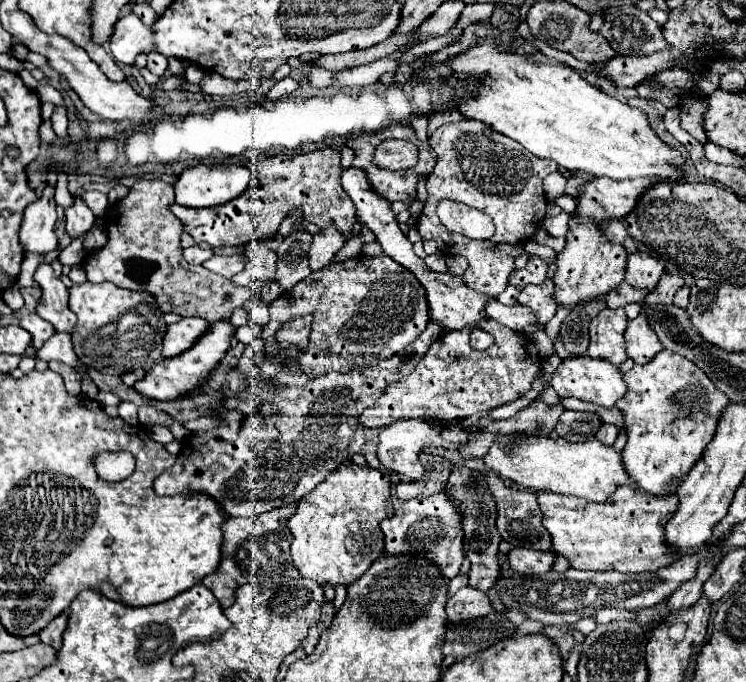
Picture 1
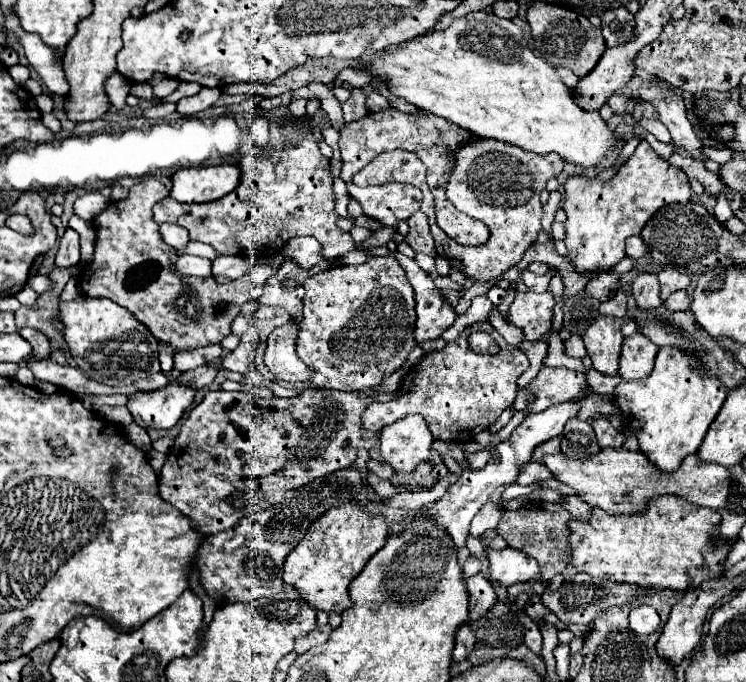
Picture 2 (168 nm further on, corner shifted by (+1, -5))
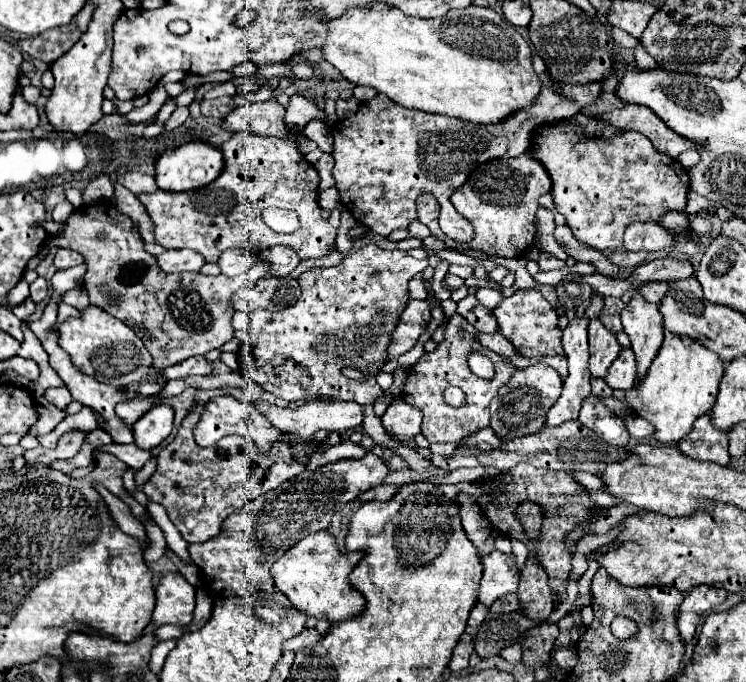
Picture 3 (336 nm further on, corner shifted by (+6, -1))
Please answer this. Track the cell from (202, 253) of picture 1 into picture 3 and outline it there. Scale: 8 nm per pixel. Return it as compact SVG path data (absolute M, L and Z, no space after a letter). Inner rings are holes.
M168 250L158 256L160 268L166 272L198 272L206 260L194 250Z

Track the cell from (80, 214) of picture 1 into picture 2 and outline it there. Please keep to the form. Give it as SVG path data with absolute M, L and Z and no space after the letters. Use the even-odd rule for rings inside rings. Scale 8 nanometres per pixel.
M67 228L61 242L59 242L55 266L57 268L71 268L75 264L79 264L79 234L75 230Z

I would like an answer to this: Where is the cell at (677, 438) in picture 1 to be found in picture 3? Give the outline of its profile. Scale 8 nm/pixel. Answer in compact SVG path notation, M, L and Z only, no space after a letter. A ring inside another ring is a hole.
M664 332L664 342L652 360L646 376L642 376L628 392L626 402L636 416L648 420L654 426L652 438L662 446L674 446L684 440L694 422L712 410L720 378L724 374L724 362L716 358L708 348L684 338L680 334Z

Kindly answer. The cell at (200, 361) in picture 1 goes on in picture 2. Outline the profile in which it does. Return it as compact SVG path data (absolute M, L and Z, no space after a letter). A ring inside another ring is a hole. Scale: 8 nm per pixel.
M177 382L161 390L129 396L129 412L133 420L145 430L169 430L183 416L185 408L193 402L195 390Z

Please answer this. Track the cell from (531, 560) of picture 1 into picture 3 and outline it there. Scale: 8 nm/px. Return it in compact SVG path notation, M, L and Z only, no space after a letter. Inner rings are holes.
M492 550L490 554L482 556L480 562L484 566L478 596L482 604L490 606L494 600L518 590L520 570L516 566L514 554L502 554L500 550Z

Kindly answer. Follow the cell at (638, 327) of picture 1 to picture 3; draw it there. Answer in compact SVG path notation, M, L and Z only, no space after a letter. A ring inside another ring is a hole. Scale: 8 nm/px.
M622 348L620 356L612 362L604 380L610 388L628 390L636 382L636 374L638 374L636 372L636 356L634 356L632 348Z

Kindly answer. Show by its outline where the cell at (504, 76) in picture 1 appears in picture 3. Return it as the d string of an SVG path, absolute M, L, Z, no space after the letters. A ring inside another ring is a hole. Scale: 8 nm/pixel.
M474 4L464 8L464 10L450 10L442 18L432 18L432 20L404 16L400 10L386 8L386 6L374 6L370 10L366 10L366 8L352 8L342 18L328 22L328 38L326 38L324 46L322 46L322 52L324 52L324 58L342 72L344 78L348 78L350 82L354 82L358 86L372 86L372 88L376 88L378 92L386 94L388 98L392 98L394 102L398 102L402 106L416 108L416 110L430 112L430 114L444 114L444 116L460 118L460 120L466 120L466 122L472 122L472 124L484 124L484 126L500 124L500 122L508 120L514 112L528 108L532 104L532 100L542 90L542 80L538 78L538 74L532 68L532 50L530 50L528 42L524 40L524 36L516 30L514 24L504 20L498 12L494 12L490 8L480 8L480 6L474 6Z

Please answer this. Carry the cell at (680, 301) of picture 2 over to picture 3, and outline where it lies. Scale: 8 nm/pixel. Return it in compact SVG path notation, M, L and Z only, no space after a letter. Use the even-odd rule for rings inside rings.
M650 282L648 286L640 288L644 298L648 302L654 302L654 304L660 304L662 298L668 294L668 290L670 290L670 284L666 284L666 282Z

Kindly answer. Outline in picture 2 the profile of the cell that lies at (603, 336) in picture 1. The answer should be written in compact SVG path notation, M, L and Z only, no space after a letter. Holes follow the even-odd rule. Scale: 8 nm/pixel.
M599 316L595 318L583 334L585 348L589 358L593 360L593 368L601 374L615 376L619 368L619 354L621 354L621 324L623 320L613 316Z

